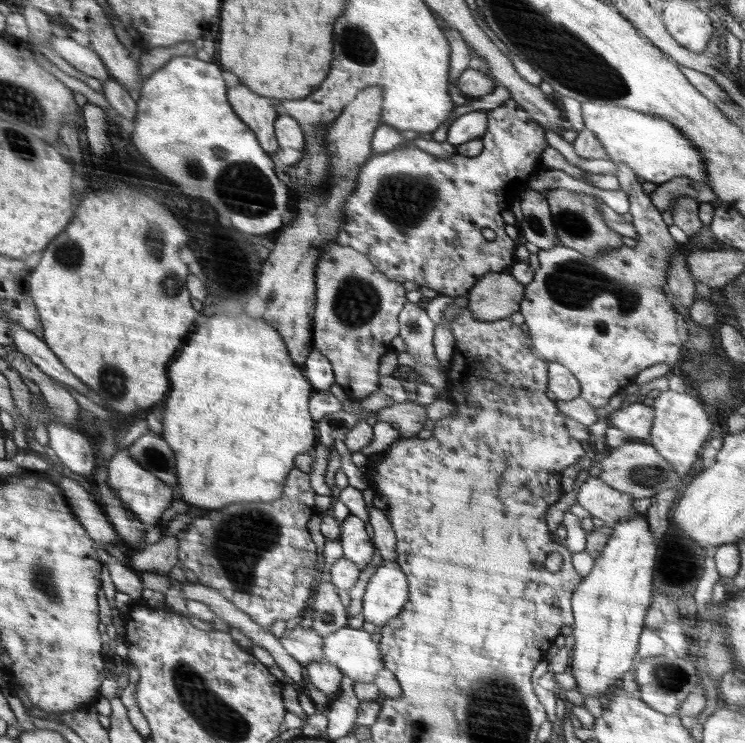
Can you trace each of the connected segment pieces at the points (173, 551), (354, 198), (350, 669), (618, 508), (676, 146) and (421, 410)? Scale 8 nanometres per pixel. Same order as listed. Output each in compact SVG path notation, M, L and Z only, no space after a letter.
M164 529L158 543L145 549L132 550L130 553L131 562L127 566L139 575L144 572L169 574L171 568L179 562L177 557L178 539L175 536Z
M510 98L496 109L486 111L488 131L481 137L483 149L477 156L464 156L455 152L447 158L434 157L416 146L404 145L390 152L374 154L361 168L357 178L357 187L354 194L346 199L344 208L344 223L341 232L338 232L335 243L356 249L357 252L364 253L369 260L385 274L389 280L398 280L402 283L414 282L420 287L428 287L438 294L457 297L468 294L474 285L478 285L482 277L490 273L510 273L512 266L518 264L518 239L512 240L506 234L506 209L514 198L522 196L521 192L529 186L531 177L537 173L540 165L542 151L548 146L544 139L545 129L536 122L514 99Z
M347 626L323 637L325 660L336 665L346 676L360 683L374 683L379 672L385 668L379 643L372 641L368 632Z
M583 477L576 486L576 503L588 510L592 517L603 520L603 526L612 527L621 518L639 515L632 507L634 497L614 490L598 477Z
M586 101L581 103L581 109L584 128L596 135L609 160L615 164L623 162L638 177L656 185L683 176L709 186L708 172L705 171L705 160L701 152L697 151L696 145L685 136L685 132L678 130L669 120L608 102Z
M410 400L395 402L388 408L367 412L367 415L376 416L378 421L397 424L399 438L410 438L420 432L422 424L428 419L424 404L416 404Z

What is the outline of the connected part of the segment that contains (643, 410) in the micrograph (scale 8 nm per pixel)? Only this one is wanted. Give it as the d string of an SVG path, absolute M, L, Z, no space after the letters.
M640 400L625 407L620 402L610 410L609 423L632 438L646 440L653 428L654 413L651 406Z

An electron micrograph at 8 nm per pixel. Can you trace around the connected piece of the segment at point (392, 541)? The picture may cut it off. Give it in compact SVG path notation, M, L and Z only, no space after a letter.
M373 508L369 512L369 523L374 530L373 544L384 561L397 560L397 536L387 514Z

